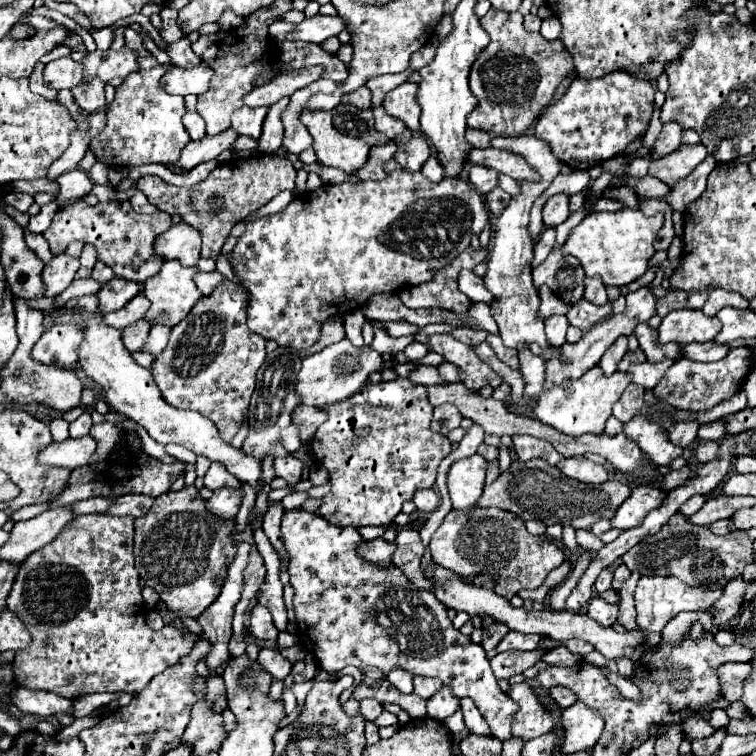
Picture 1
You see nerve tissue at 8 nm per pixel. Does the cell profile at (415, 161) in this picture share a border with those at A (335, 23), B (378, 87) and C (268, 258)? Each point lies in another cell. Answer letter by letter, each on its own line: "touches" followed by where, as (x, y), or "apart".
A: apart
B: apart
C: touches (403, 168)

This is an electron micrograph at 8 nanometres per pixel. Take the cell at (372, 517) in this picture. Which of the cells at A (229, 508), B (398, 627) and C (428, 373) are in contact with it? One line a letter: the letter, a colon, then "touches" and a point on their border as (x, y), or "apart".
A: apart
B: touches (334, 524)
C: touches (417, 383)

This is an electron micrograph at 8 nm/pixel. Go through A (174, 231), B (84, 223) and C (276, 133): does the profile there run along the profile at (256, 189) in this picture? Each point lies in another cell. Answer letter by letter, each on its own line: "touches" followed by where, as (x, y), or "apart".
A: touches (198, 232)
B: touches (165, 211)
C: touches (266, 153)

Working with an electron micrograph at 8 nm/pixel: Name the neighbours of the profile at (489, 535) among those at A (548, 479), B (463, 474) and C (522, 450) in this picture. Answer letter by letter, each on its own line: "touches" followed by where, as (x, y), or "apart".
A: touches (504, 510)
B: touches (463, 510)
C: apart

